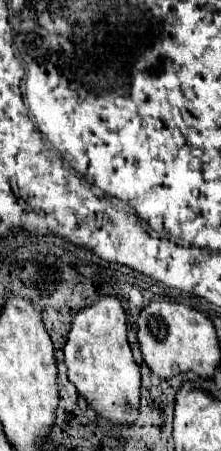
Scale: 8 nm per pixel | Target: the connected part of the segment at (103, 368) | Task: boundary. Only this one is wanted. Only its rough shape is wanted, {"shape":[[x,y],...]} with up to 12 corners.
{"shape":[[119,299],[73,319],[67,377],[111,425],[135,425],[141,377]]}

